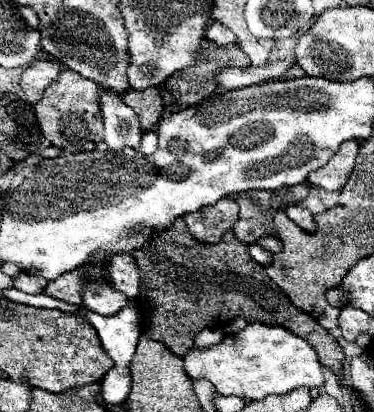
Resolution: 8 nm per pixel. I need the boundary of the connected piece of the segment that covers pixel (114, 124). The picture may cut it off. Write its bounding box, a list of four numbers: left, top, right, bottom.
[99,88,143,150]

